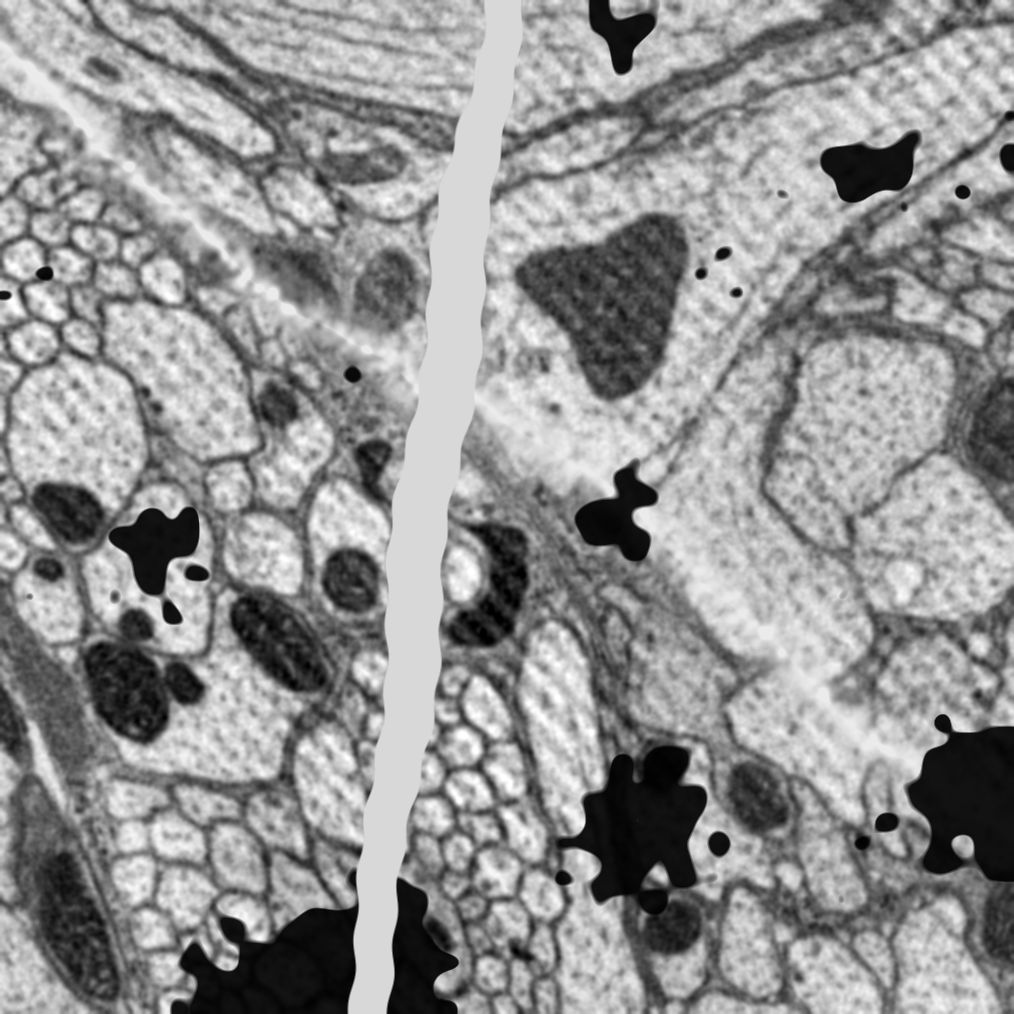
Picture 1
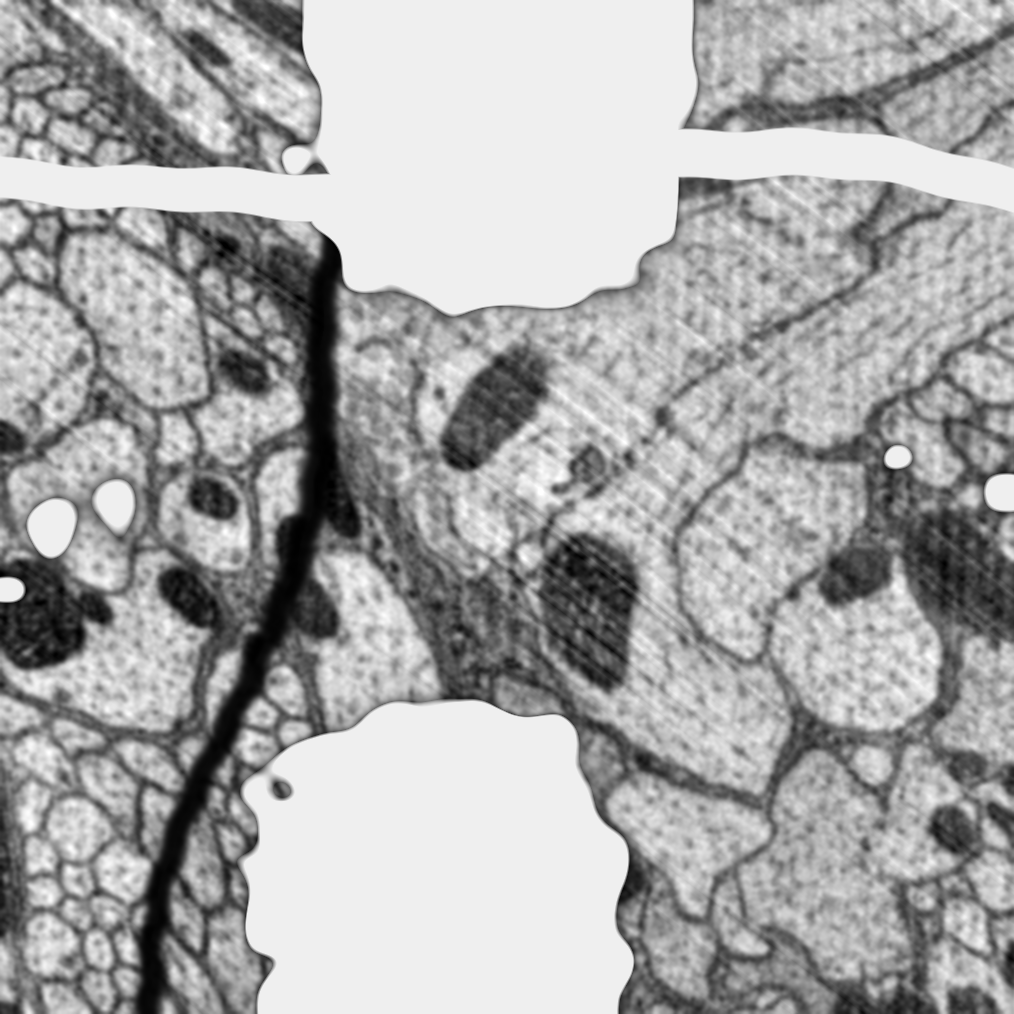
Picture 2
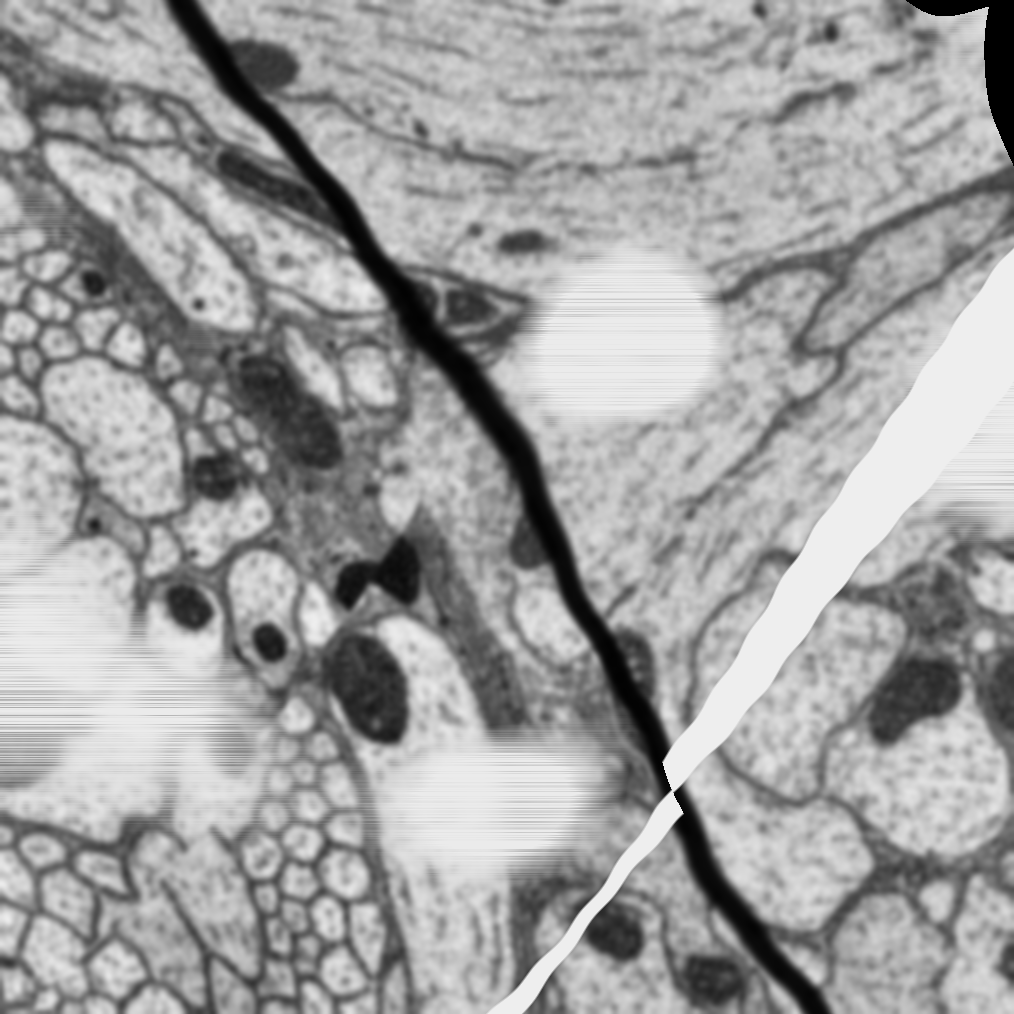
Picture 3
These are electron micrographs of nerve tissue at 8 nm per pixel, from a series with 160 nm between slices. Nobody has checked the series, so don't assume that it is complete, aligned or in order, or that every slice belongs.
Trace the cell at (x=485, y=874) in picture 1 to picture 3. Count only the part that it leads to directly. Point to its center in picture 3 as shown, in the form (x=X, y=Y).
(x=328, y=914)

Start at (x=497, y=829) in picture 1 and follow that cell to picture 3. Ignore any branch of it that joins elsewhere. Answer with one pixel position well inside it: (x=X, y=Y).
(x=298, y=882)

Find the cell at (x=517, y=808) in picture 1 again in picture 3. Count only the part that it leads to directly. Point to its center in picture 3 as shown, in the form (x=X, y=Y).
(x=344, y=872)

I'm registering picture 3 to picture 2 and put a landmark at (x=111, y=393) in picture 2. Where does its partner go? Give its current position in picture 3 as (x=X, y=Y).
(x=109, y=523)

